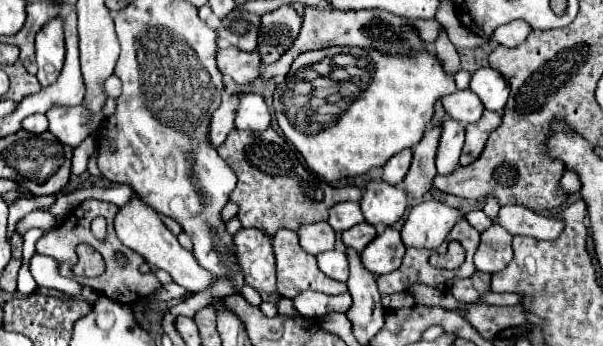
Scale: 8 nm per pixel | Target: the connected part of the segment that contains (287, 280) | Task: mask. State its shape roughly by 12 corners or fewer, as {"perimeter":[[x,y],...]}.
{"perimeter":[[277,230],[277,290],[295,298],[303,290],[345,294],[299,246],[293,230]]}

